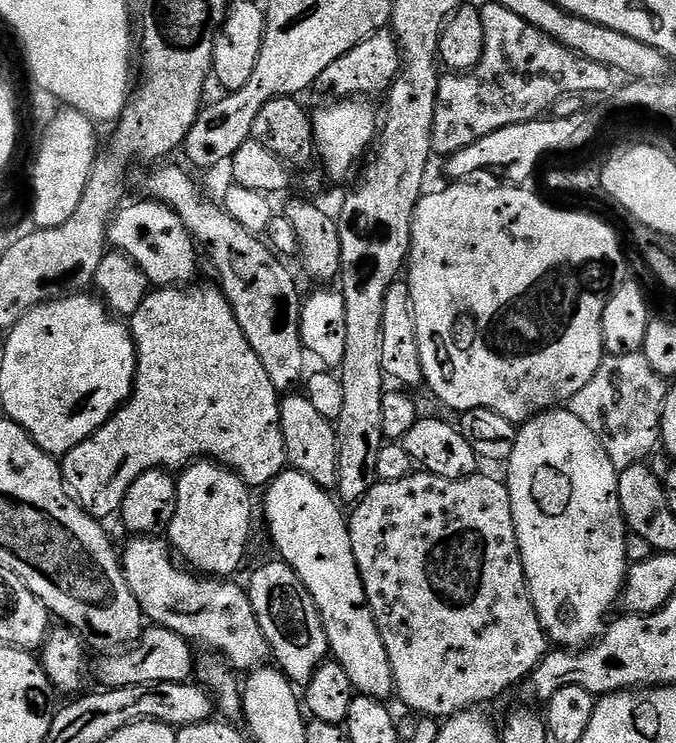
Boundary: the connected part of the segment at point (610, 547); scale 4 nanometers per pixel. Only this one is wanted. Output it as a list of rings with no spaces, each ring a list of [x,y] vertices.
[[[564,406],[540,412],[519,425],[506,468],[522,566],[544,632],[553,645],[564,650],[589,647],[603,636],[613,615],[612,607],[621,599],[630,567],[627,558],[629,531],[618,502],[620,473],[614,462],[610,462],[610,454],[606,454],[602,442],[598,442],[597,436],[583,424],[582,418],[574,418],[572,411]]]

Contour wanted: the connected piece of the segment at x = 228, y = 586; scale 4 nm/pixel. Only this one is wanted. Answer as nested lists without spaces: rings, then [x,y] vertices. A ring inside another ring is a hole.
[[[137,536],[129,541],[129,544],[122,548],[124,577],[134,598],[138,598],[138,606],[143,610],[145,617],[150,618],[155,627],[170,630],[193,645],[205,644],[208,647],[205,649],[221,654],[240,674],[247,674],[255,669],[265,667],[269,663],[268,639],[262,634],[262,626],[258,626],[254,606],[250,606],[248,593],[241,585],[239,588],[238,585],[232,584],[236,582],[231,579],[206,577],[181,566],[167,539]]]

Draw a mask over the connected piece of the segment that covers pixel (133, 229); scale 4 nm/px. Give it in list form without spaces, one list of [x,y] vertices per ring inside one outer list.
[[[144,198],[141,204],[130,204],[117,211],[108,227],[111,247],[130,257],[144,271],[149,285],[184,286],[195,281],[198,248],[182,226],[178,214],[151,198]]]

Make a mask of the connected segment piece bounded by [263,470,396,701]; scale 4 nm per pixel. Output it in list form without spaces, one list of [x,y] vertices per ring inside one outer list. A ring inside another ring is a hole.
[[[285,470],[274,477],[263,496],[264,516],[268,519],[272,544],[280,555],[277,557],[283,563],[289,564],[294,574],[302,578],[306,590],[310,590],[310,598],[314,598],[314,606],[318,606],[322,626],[326,630],[331,659],[338,661],[344,667],[353,689],[359,695],[373,696],[375,700],[387,701],[388,695],[391,697],[396,687],[394,670],[390,670],[390,654],[386,654],[386,642],[382,642],[382,634],[374,622],[372,607],[368,605],[366,590],[362,586],[362,574],[354,558],[354,546],[350,546],[348,521],[345,513],[340,513],[341,505],[337,503],[329,489],[318,486],[318,482],[306,478],[306,474],[295,470]]]

